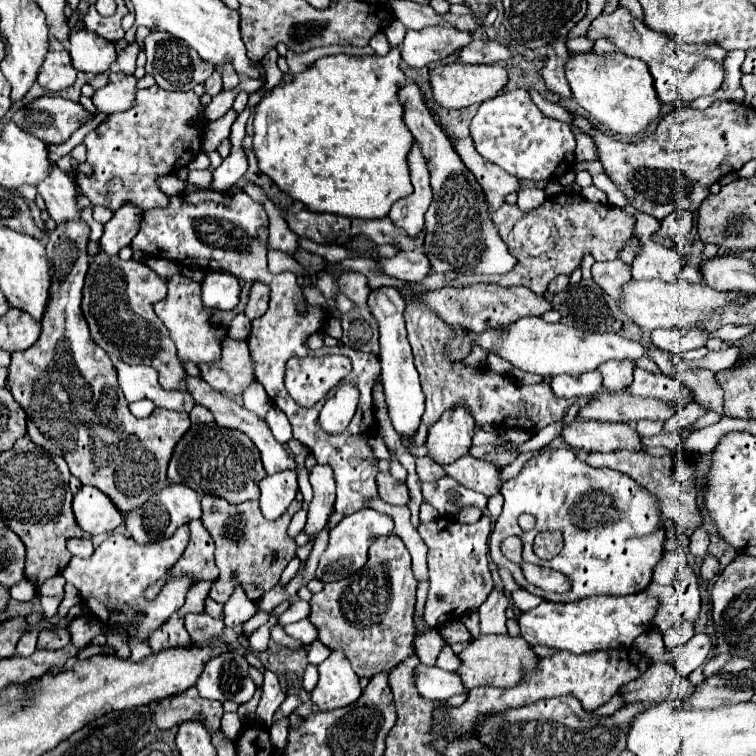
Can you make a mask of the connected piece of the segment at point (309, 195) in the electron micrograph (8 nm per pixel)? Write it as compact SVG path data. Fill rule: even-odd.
M393 48L387 56L327 56L303 74L297 74L291 84L275 86L267 92L255 106L253 152L259 170L311 212L329 212L361 220L385 218L397 200L413 192L407 166L413 136L403 122L403 106L397 98L399 88L405 86L399 62L399 48Z

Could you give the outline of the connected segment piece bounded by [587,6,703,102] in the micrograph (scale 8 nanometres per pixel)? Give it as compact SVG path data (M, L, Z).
M619 6L613 14L601 14L599 18L595 18L587 30L587 36L591 40L597 40L601 36L609 36L613 40L613 44L617 44L619 52L625 52L627 56L633 56L633 58L647 62L649 72L655 78L655 86L659 90L661 102L677 102L679 100L679 82L691 72L691 68L699 60L703 60L701 54L683 52L669 36L657 34L651 28L647 28L645 24L641 24L639 20L635 20L629 14L629 10L625 10L623 6Z

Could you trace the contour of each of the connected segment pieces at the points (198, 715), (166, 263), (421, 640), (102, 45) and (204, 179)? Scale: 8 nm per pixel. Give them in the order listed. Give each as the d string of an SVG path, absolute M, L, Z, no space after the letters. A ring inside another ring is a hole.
M189 688L177 696L169 696L169 700L161 700L153 708L153 722L159 730L171 730L173 726L195 720L201 722L209 734L215 734L221 728L221 716L221 702L201 698L195 688Z
M145 258L145 264L149 264L161 278L171 278L181 272L179 264L173 264L171 260L157 260L157 258Z
M427 632L427 634L421 634L415 638L415 654L419 658L421 664L427 664L427 666L433 666L437 656L439 656L439 650L443 648L445 640L439 636L439 632Z
M87 30L71 32L71 60L79 72L85 74L103 74L117 60L115 44Z
M193 170L187 174L187 184L195 184L195 186L203 186L207 188L211 184L213 176L209 170Z

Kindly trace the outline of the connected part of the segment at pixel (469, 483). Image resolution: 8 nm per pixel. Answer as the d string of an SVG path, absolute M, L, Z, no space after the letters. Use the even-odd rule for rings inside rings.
M461 456L453 464L445 464L443 470L453 476L459 484L465 488L471 488L475 492L483 492L487 498L491 498L495 492L501 490L499 482L499 468L485 460L475 460L473 456Z

